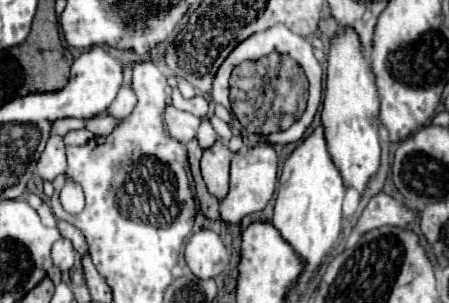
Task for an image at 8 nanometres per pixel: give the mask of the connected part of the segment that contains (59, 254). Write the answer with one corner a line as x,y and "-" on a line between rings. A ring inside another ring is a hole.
59,239
53,245
51,257
53,257
53,265
55,267
59,267
61,271
71,271
73,265
75,265
75,251
73,251
71,241
69,239

